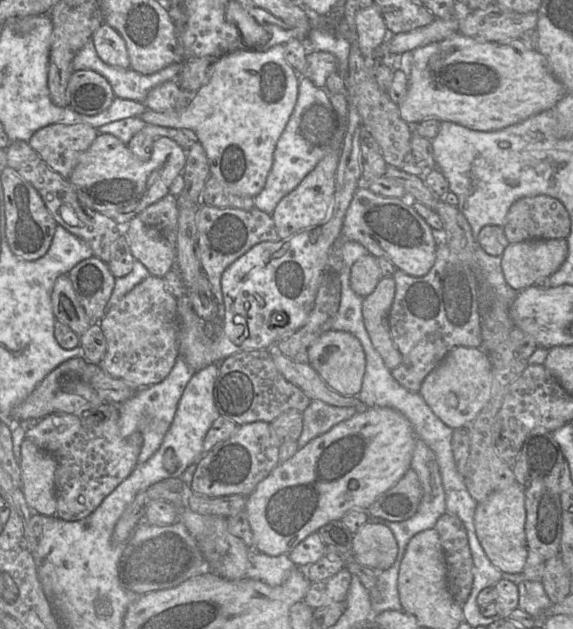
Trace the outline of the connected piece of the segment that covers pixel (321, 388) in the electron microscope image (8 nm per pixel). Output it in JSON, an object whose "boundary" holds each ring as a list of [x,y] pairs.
{"boundary":[[[277,352],[274,353],[273,360],[286,380],[300,388],[312,401],[318,400],[337,407],[362,409],[358,396],[343,396],[336,392],[310,364],[294,361]]]}

